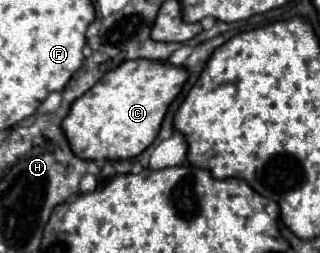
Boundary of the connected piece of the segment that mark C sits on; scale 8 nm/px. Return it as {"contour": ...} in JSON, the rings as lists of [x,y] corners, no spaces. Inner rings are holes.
{"contour":[[[148,58],[122,62],[78,98],[66,122],[62,122],[66,138],[70,138],[70,146],[74,146],[74,154],[86,160],[136,158],[156,140],[168,106],[180,94],[186,80],[188,70],[170,62]]]}

